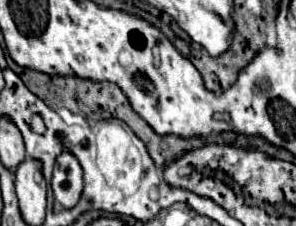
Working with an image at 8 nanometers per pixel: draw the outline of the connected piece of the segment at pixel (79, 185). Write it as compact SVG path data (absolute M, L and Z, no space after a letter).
M63 151L57 157L51 187L53 187L55 199L63 207L67 207L67 209L75 207L75 203L79 201L79 195L83 191L83 171L81 171L81 165L73 153Z

